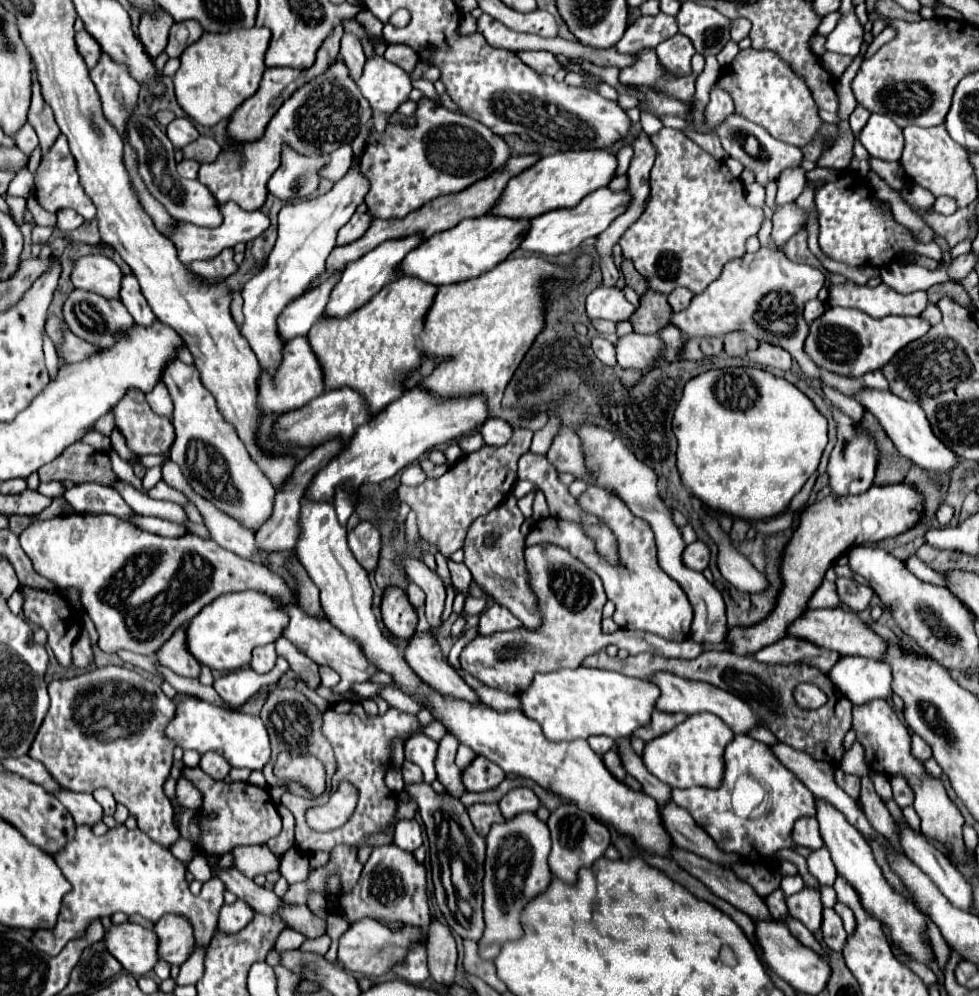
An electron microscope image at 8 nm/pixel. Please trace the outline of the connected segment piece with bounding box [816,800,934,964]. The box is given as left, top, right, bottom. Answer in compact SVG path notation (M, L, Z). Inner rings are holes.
M816 800L816 820L820 824L820 834L824 840L824 846L830 850L832 862L838 870L838 874L842 874L850 884L854 884L854 888L858 890L862 904L880 920L890 928L890 938L894 942L900 944L900 948L914 956L920 962L928 962L934 954L932 948L928 948L922 942L922 934L926 934L926 918L922 912L918 912L906 898L902 898L900 894L896 894L890 884L884 880L882 870L878 868L878 864L874 862L872 850L868 846L868 842L864 840L864 836L844 818L842 812L838 812L832 804L828 804L826 800Z

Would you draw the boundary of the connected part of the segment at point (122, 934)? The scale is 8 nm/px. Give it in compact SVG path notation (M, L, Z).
M112 924L102 942L106 950L122 964L122 968L136 978L154 970L158 962L158 942L154 932L138 924Z

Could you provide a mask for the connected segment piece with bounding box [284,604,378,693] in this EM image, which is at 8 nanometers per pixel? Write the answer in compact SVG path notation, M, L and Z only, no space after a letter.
M288 606L288 614L290 614L290 624L286 626L286 638L302 652L306 654L310 660L314 660L318 666L330 666L334 672L340 674L340 682L332 688L335 693L344 693L351 690L354 682L368 682L370 676L378 670L374 670L370 666L370 662L366 662L366 658L362 658L362 654L358 654L358 646L354 646L354 642L350 642L348 638L342 638L342 634L338 634L338 630L334 630L330 626L330 622L322 620L314 620L306 614L302 614L302 610L298 610L298 606Z

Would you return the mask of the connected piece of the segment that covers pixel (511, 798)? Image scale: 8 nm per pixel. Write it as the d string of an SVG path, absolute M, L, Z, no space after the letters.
M516 788L516 790L508 792L498 804L500 804L504 818L508 818L508 820L518 814L524 814L524 812L536 814L536 810L542 806L540 798L530 788Z

